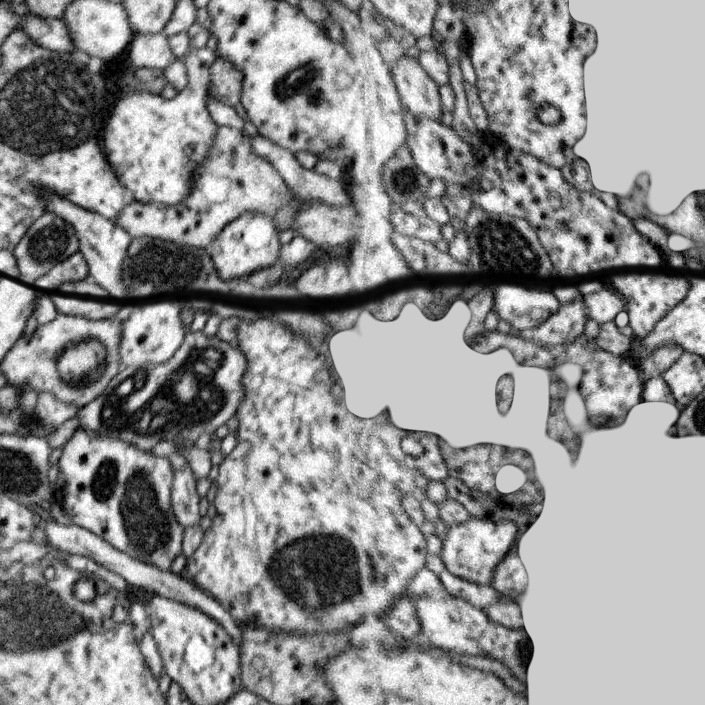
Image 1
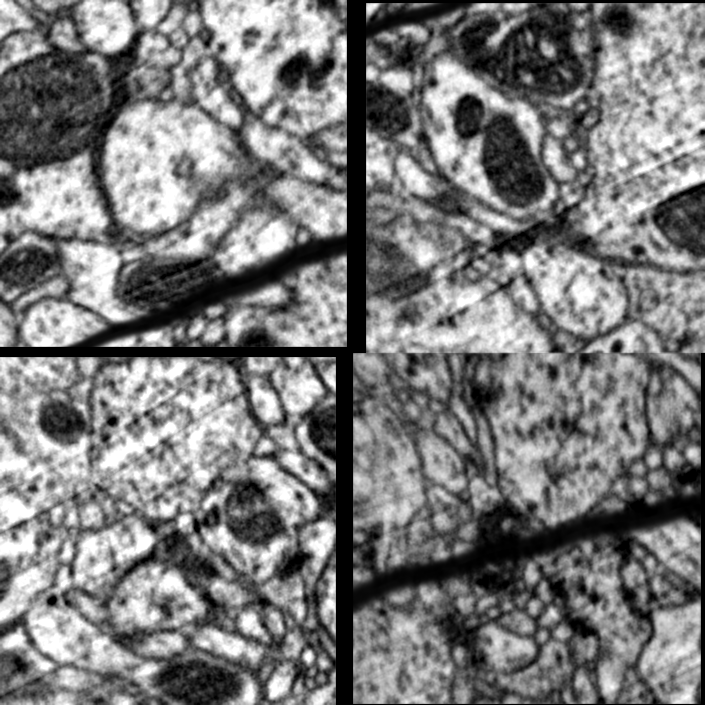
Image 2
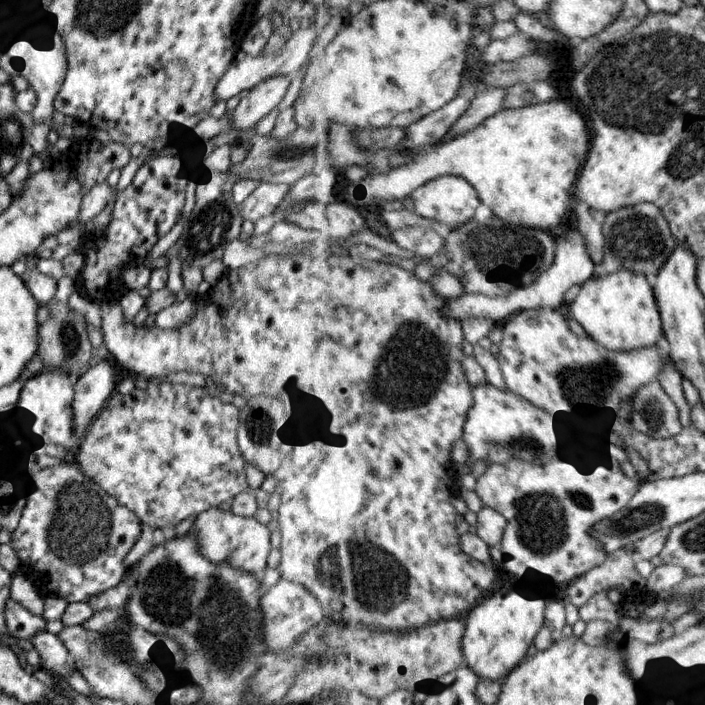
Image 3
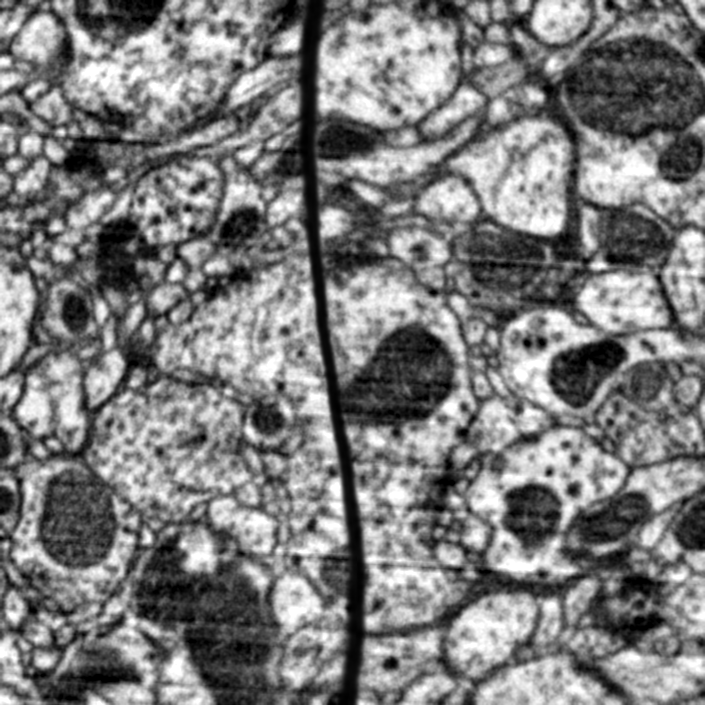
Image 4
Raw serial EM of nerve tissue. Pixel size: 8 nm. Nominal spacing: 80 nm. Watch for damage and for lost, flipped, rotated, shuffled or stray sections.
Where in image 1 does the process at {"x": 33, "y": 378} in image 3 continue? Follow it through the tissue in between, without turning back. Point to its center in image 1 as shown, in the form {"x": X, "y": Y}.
{"x": 689, "y": 377}

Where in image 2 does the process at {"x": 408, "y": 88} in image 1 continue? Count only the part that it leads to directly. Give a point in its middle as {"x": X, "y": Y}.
{"x": 442, "y": 465}

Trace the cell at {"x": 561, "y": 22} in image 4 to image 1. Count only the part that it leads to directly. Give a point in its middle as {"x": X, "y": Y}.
{"x": 99, "y": 28}

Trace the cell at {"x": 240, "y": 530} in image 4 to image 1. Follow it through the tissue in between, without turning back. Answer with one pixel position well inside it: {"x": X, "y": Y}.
{"x": 472, "y": 550}

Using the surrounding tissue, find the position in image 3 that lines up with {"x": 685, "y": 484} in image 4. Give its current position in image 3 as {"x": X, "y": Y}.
{"x": 689, "y": 500}

